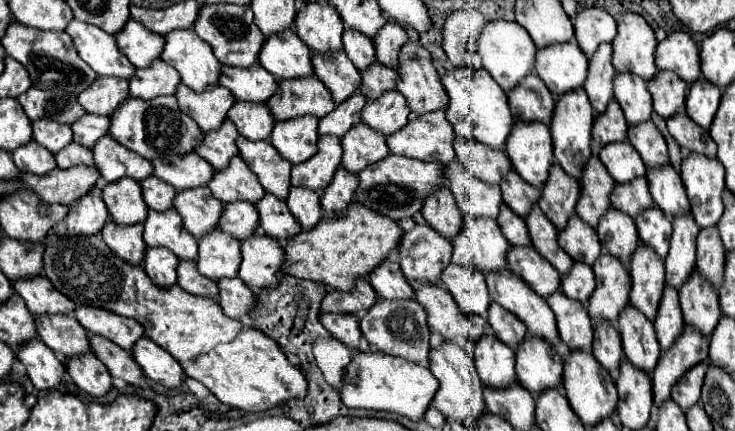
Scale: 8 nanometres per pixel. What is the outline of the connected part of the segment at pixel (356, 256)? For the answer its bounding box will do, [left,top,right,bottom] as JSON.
[282,203,404,291]

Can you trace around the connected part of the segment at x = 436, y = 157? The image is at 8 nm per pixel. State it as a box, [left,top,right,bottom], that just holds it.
[386,109,456,165]

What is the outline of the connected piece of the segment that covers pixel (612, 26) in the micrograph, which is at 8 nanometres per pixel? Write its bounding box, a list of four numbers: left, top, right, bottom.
[574,9,616,59]

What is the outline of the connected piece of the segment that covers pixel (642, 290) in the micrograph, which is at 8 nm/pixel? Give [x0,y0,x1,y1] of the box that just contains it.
[630,243,664,321]

